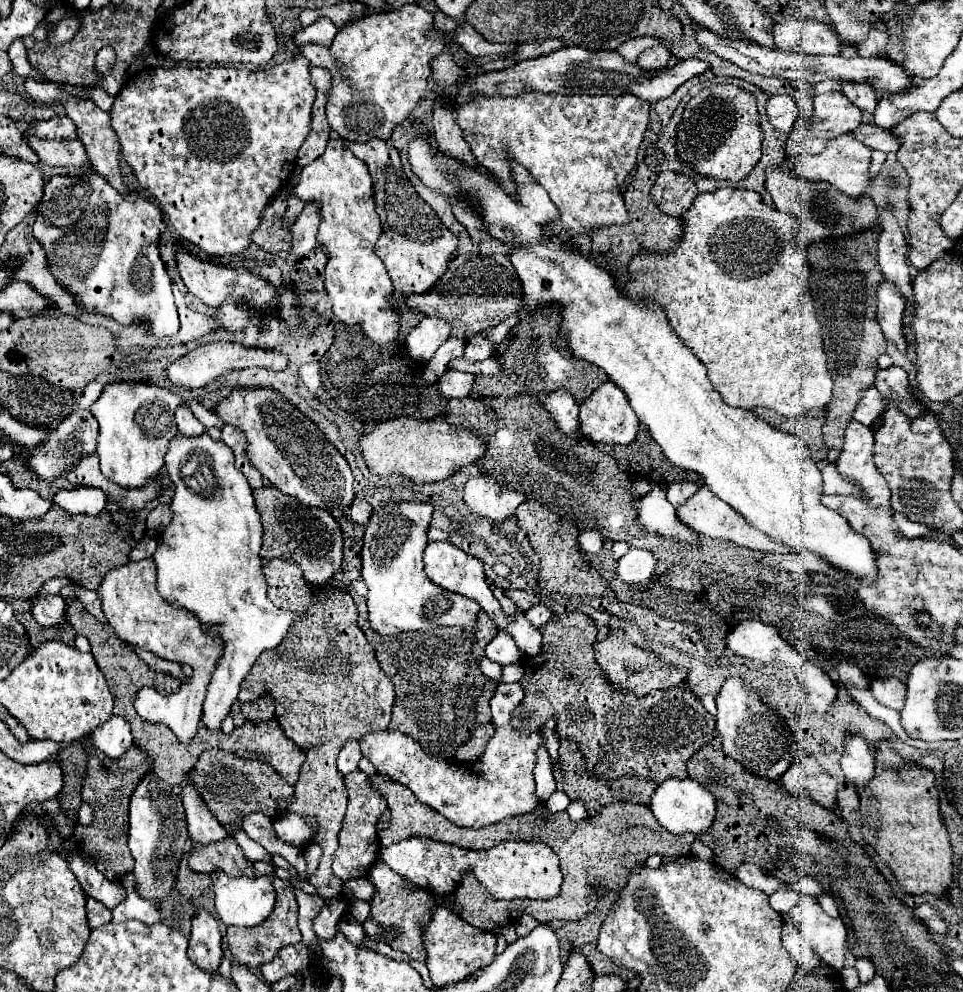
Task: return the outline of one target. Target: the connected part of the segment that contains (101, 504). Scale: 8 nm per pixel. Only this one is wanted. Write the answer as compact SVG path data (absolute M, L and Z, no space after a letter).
M81 486L81 488L57 492L53 502L57 502L67 512L85 512L97 516L105 508L105 494L103 490Z

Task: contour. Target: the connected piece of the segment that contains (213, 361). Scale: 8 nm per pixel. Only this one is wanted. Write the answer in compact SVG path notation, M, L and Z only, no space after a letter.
M211 342L211 344L199 346L199 348L191 350L189 354L177 358L173 364L169 364L165 368L165 374L173 386L183 386L187 390L193 390L193 388L203 388L203 386L211 384L215 378L219 378L221 374L231 372L231 370L241 370L241 368L249 368L249 366L265 366L265 368L281 370L281 368L285 368L285 364L287 364L287 360L279 352L271 352L271 350L263 350L263 348L247 348L239 342Z

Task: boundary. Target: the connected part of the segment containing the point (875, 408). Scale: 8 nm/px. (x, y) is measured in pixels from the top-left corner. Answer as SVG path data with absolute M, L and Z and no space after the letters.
M867 386L867 388L863 390L863 396L861 396L859 404L857 404L857 410L855 410L853 418L855 418L857 422L865 424L865 426L871 426L871 424L879 418L879 414L881 414L883 410L885 410L885 406L883 406L883 396L877 392L875 386Z

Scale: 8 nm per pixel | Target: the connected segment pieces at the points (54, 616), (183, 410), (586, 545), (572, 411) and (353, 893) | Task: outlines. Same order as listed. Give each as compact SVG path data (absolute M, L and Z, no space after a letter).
M41 596L35 600L31 614L41 626L57 626L65 620L65 600L61 596Z
M179 406L179 408L175 410L175 422L177 422L177 426L179 426L179 434L181 434L181 436L195 438L195 436L205 434L205 426L193 416L193 412L191 412L189 406Z
M583 530L579 534L579 544L581 544L583 552L587 552L587 554L601 554L603 538L601 538L599 530Z
M557 390L549 396L539 394L539 398L565 436L575 436L579 432L579 404L569 398L567 392Z
M353 878L345 882L343 892L347 898L361 898L369 902L373 898L373 884L367 878Z

